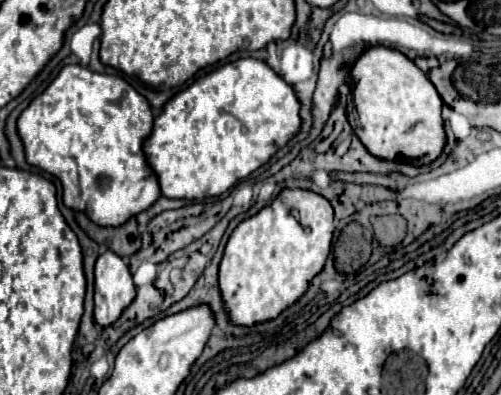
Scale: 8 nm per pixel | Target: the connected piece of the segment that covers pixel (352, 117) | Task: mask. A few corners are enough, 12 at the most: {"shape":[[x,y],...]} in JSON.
{"shape":[[413,60],[353,62],[349,124],[373,156],[443,152],[443,100]]}

